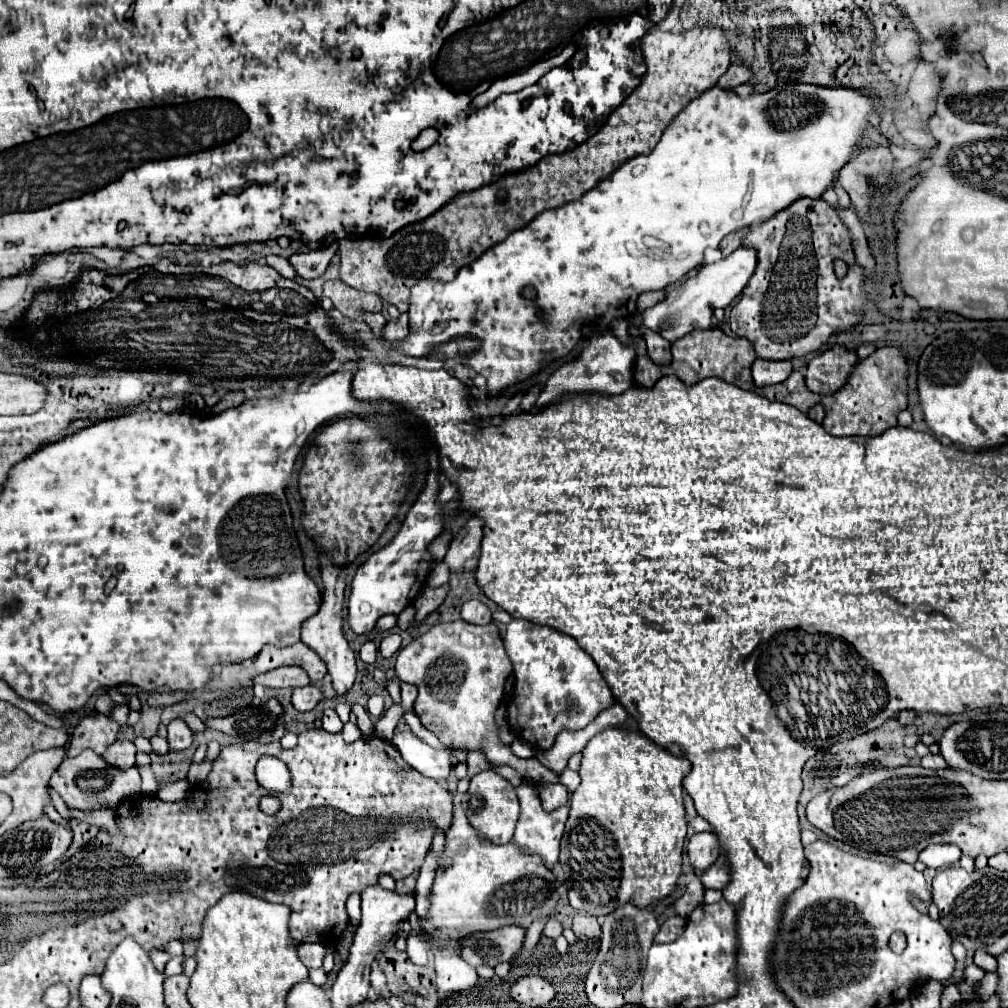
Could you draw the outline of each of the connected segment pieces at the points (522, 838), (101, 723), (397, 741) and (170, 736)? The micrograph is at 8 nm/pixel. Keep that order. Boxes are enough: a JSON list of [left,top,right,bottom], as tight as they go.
[[513,783,569,867],[67,715,121,755],[391,731,451,779],[167,721,193,751]]

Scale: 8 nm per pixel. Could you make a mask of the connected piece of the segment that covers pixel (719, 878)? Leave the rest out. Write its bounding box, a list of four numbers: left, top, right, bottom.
[699,863,729,889]

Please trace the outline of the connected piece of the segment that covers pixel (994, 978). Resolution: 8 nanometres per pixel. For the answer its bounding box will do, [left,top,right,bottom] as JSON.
[977,973,999,999]

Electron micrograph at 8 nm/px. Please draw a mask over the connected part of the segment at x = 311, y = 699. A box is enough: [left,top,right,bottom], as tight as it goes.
[291,685,323,711]

